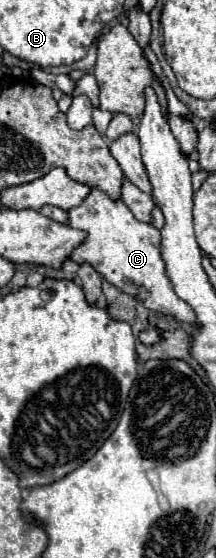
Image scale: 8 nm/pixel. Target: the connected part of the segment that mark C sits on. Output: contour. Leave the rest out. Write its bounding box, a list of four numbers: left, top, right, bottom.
[67,190,197,328]

